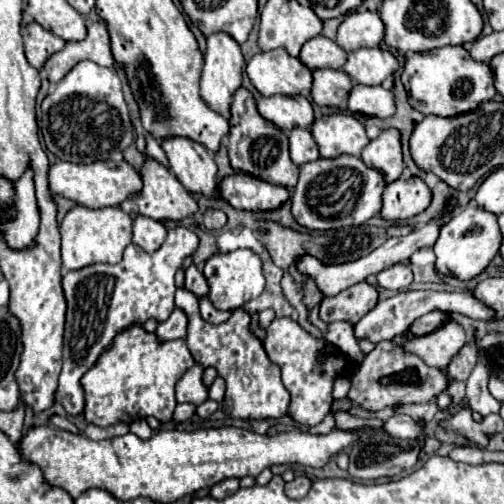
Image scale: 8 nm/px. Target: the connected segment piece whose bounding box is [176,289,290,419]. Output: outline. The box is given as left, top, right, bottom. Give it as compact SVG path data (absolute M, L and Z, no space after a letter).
M186 289L176 291L176 307L188 317L186 343L194 361L204 367L214 367L226 381L226 395L222 401L226 415L232 419L280 419L286 415L290 395L282 385L280 367L268 359L262 341L252 333L250 313L246 309L236 309L228 321L212 325L200 317L198 303Z

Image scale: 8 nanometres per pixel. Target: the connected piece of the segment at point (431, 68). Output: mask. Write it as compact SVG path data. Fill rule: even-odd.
M462 45L408 55L402 71L402 85L408 93L408 103L416 111L438 117L454 117L474 111L480 103L490 101L496 95L492 69L486 63L474 61Z

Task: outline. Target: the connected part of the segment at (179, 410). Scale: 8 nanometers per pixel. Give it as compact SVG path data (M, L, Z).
M182 403L182 405L178 405L176 407L176 411L174 411L174 421L176 423L180 423L180 421L186 421L186 419L190 419L196 411L196 405L192 403Z

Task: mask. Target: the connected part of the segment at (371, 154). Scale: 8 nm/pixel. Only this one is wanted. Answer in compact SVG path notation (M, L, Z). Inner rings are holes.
M386 129L382 131L376 139L372 139L364 151L362 151L362 161L380 171L386 183L392 183L400 177L404 169L402 161L402 145L400 145L400 133L396 129Z

